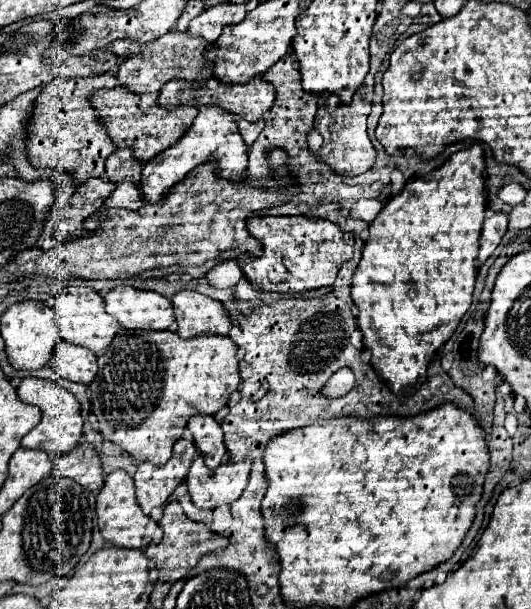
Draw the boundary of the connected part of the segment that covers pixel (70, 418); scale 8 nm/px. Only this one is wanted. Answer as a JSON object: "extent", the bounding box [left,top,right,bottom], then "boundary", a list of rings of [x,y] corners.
{"extent":[17,378,83,456],"boundary":[[[23,378],[21,386],[17,388],[19,398],[25,404],[33,404],[39,406],[43,412],[43,418],[39,422],[39,426],[35,426],[27,436],[23,436],[21,446],[29,448],[29,450],[43,450],[47,454],[53,456],[65,456],[67,452],[71,452],[79,442],[81,442],[81,428],[83,428],[83,418],[81,418],[81,404],[77,402],[77,398],[63,390],[59,384],[51,382],[51,380],[43,380],[43,378]]]}

